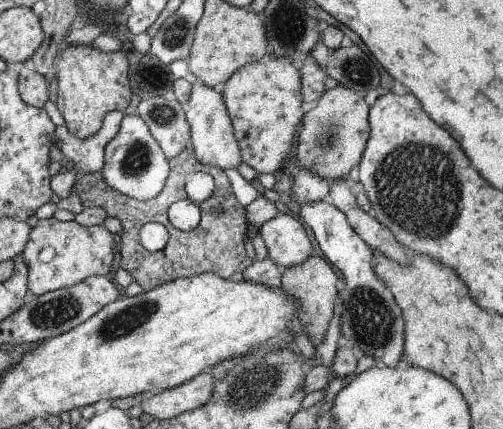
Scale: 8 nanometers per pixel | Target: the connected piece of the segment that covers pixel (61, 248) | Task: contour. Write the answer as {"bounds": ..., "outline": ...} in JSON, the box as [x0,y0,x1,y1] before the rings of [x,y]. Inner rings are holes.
{"bounds":[19,218,117,296],"outline":[[[55,218],[47,220],[33,220],[33,230],[29,236],[29,242],[25,244],[19,258],[27,266],[27,288],[29,296],[43,296],[55,290],[71,288],[91,276],[105,276],[109,272],[113,252],[117,252],[117,246],[113,246],[113,234],[109,234],[103,224],[97,228],[85,228],[71,222],[59,222]]]}

